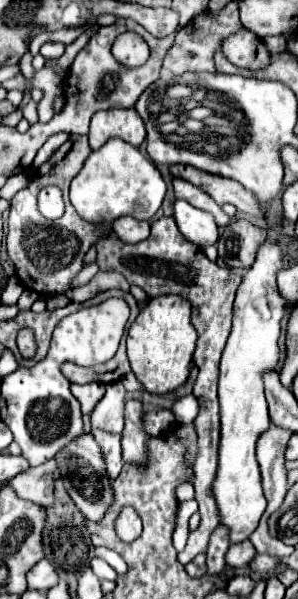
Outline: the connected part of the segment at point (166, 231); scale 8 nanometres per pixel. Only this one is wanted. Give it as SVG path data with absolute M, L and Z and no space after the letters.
M160 218L152 222L152 234L138 244L124 244L116 234L100 240L98 248L98 266L100 270L116 270L130 284L140 286L150 298L160 294L178 294L194 304L194 328L198 332L198 346L194 352L194 364L200 368L198 378L194 382L194 396L200 402L200 412L194 420L198 432L198 458L194 464L192 484L196 488L196 502L200 504L200 526L188 534L186 548L178 554L180 564L188 564L196 554L206 552L210 534L220 524L216 500L212 494L212 482L218 472L218 444L220 444L220 404L218 404L218 364L230 334L232 326L232 304L236 296L236 288L240 284L240 276L228 268L220 268L212 260L206 258L202 248L190 244L178 230L174 218Z

